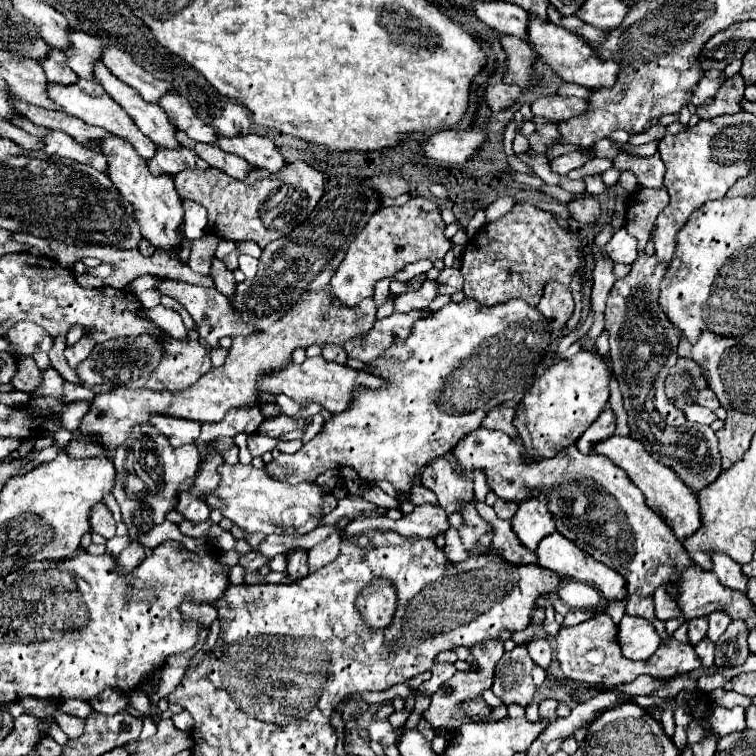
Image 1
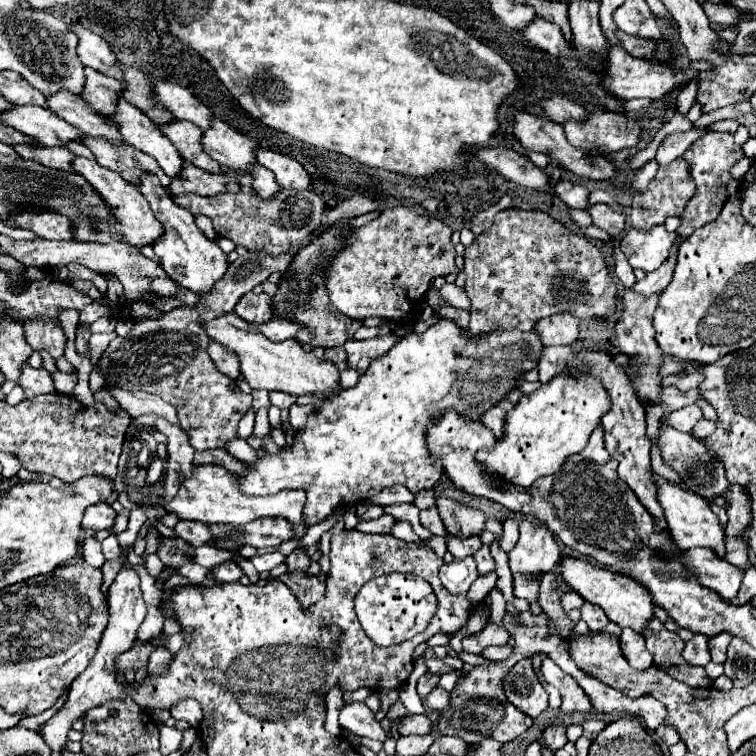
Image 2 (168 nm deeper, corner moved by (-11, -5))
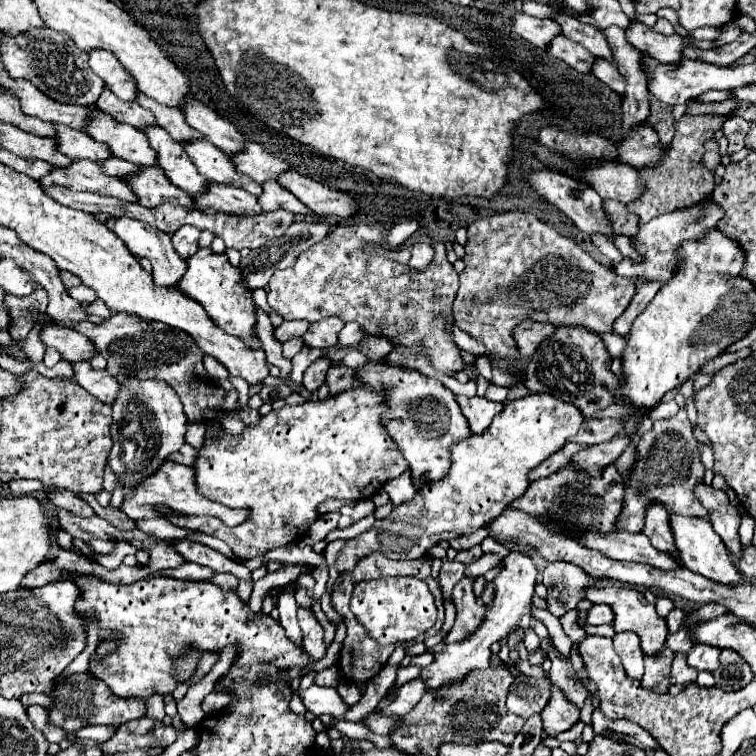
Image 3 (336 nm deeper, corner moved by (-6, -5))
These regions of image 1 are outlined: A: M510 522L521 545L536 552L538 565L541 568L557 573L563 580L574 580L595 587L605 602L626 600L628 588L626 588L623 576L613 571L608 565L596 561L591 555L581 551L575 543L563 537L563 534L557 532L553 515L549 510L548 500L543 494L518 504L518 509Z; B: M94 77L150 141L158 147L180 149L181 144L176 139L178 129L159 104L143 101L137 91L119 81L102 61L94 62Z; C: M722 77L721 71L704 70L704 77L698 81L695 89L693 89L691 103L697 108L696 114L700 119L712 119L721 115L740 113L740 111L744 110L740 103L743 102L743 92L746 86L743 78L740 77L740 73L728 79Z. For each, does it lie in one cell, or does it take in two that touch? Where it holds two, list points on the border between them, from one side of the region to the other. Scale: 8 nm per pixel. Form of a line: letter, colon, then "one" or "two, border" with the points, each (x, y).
A: two, border (556, 530), (547, 535), (536, 546), (536, 551)
B: one
C: two, border (725, 79), (720, 84), (716, 95), (697, 108)

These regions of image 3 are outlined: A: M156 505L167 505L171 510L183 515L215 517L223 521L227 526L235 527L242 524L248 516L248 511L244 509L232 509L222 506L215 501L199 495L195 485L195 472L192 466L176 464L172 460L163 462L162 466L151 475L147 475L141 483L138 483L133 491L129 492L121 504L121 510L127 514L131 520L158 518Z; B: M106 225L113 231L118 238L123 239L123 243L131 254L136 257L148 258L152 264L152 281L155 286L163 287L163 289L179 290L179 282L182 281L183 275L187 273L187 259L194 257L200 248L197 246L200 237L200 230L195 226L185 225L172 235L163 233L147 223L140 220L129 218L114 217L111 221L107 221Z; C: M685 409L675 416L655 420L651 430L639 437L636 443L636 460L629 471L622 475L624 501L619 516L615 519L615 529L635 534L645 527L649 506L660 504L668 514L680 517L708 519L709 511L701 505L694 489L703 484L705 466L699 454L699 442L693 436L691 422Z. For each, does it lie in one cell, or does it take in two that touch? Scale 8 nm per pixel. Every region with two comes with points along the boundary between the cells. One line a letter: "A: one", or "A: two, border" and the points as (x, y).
A: one
B: two, border (171, 235), (172, 248), (185, 261)
C: one

